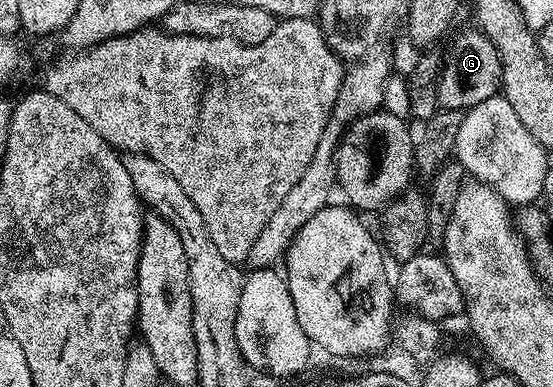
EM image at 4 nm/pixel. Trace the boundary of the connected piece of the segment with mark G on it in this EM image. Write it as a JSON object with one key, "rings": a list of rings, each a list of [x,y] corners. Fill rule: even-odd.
{"rings":[[[477,29],[466,31],[458,35],[450,43],[450,48],[445,48],[445,59],[442,65],[442,75],[439,77],[438,106],[443,111],[466,111],[471,107],[480,105],[480,101],[488,101],[488,97],[499,94],[502,90],[502,62],[498,56],[496,45],[488,36]]]}

